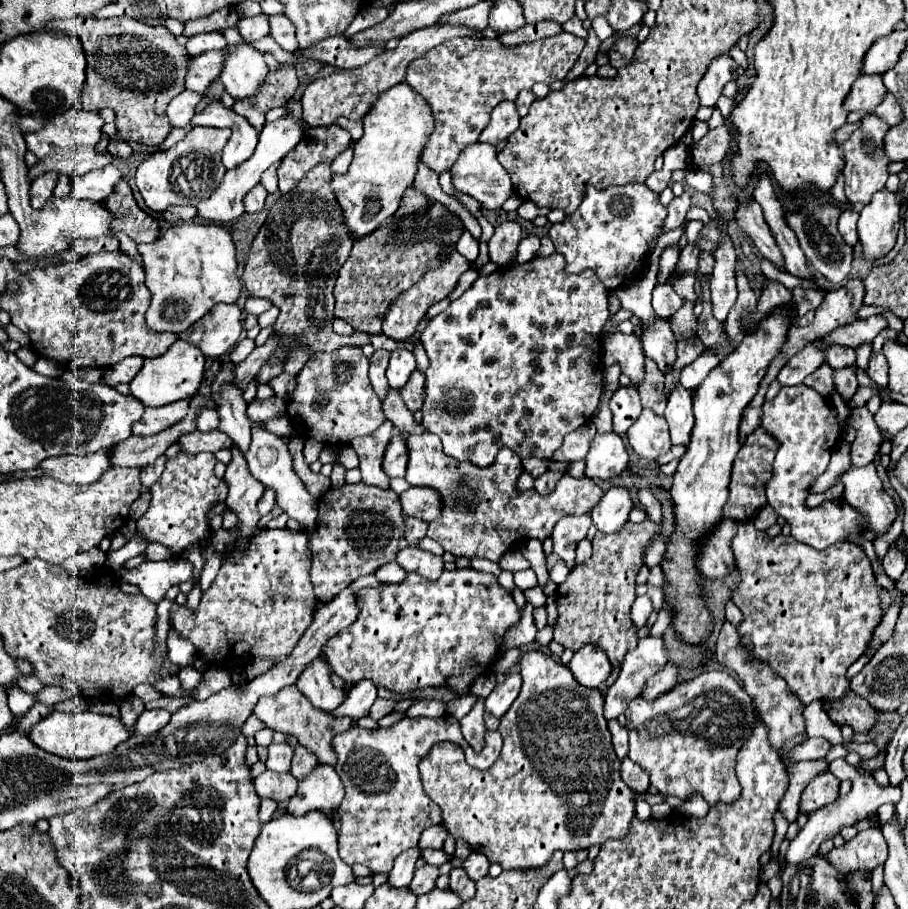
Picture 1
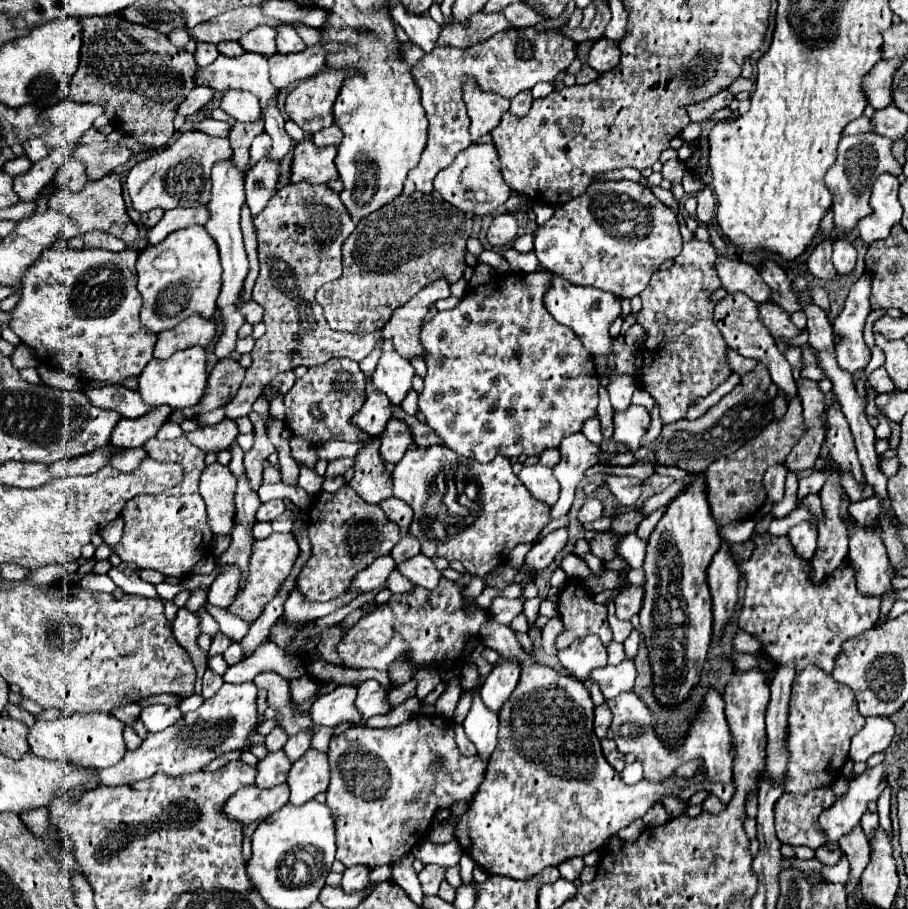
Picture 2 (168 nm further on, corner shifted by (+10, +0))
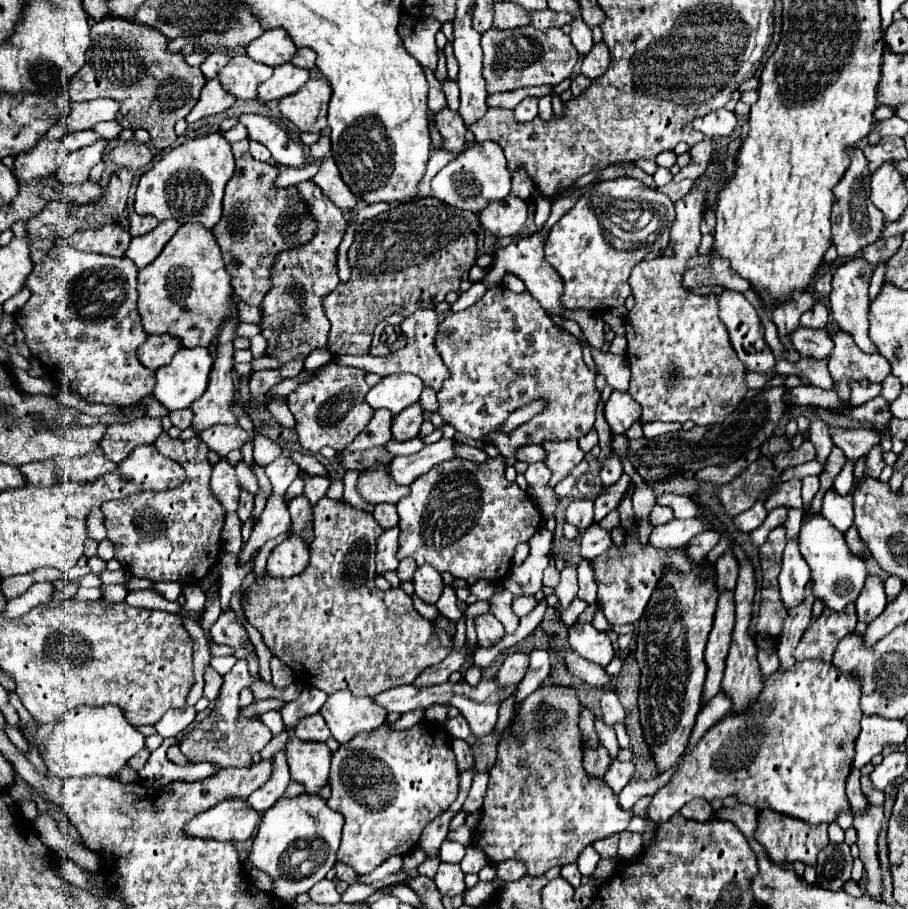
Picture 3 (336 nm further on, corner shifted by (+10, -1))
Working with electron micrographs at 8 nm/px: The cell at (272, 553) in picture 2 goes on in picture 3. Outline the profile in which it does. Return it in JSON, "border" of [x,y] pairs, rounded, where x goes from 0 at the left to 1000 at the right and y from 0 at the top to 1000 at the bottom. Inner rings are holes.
{"border":[[[319,589],[297,606],[295,633],[302,637],[324,635],[337,626],[339,615],[339,600],[330,591]]]}

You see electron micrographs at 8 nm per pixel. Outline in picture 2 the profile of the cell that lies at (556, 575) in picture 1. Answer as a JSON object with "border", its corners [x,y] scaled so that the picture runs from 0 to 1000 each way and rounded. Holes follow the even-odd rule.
{"border":[[[595,658],[579,660],[579,664],[577,664],[577,678],[579,678],[579,682],[581,682],[581,691],[588,691],[590,680],[595,678],[595,675],[593,675],[593,669],[595,669]]]}

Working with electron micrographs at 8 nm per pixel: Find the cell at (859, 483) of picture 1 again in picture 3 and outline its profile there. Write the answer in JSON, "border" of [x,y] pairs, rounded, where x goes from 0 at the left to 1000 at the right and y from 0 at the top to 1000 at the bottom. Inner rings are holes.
{"border":[[[956,633],[954,641],[943,659],[943,674],[947,683],[960,683],[976,668],[974,639],[967,633]]]}

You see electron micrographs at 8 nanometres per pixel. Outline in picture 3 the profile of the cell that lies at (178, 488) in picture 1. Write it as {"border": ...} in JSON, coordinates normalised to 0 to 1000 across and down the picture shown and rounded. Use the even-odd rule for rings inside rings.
{"border":[[[178,476],[170,485],[170,492],[205,516],[203,531],[187,540],[150,545],[148,549],[130,549],[112,556],[115,578],[119,593],[128,602],[128,615],[150,635],[211,644],[240,617],[242,584],[247,578],[244,558],[231,545],[231,509],[227,503],[231,494],[218,481],[200,485],[185,476]]]}

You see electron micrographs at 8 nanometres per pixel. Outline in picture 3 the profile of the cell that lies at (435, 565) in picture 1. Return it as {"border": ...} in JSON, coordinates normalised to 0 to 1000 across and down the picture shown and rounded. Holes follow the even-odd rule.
{"border":[[[463,622],[458,626],[456,635],[454,635],[454,641],[456,641],[458,655],[465,661],[476,663],[476,666],[482,661],[482,657],[487,652],[487,646],[489,646],[485,630],[478,624],[474,624],[474,622]]]}

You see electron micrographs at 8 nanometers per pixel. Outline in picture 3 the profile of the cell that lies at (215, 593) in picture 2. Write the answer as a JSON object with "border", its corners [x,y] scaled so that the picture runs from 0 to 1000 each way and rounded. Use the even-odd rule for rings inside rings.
{"border":[[[249,670],[242,674],[240,683],[233,688],[231,692],[233,703],[242,710],[251,710],[253,714],[258,714],[260,723],[267,725],[284,725],[282,714],[271,696],[271,692],[262,685],[260,681],[260,672],[258,670]]]}

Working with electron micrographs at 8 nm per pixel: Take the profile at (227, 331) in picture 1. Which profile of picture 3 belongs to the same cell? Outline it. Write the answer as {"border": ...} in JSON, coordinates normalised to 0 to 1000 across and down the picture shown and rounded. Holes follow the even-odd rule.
{"border":[[[181,366],[181,369],[165,369],[161,373],[161,377],[152,384],[152,393],[156,395],[156,399],[163,406],[172,408],[174,404],[185,402],[187,395],[192,393],[192,388],[198,382],[200,382],[200,377],[192,369],[185,369],[185,366]]]}

